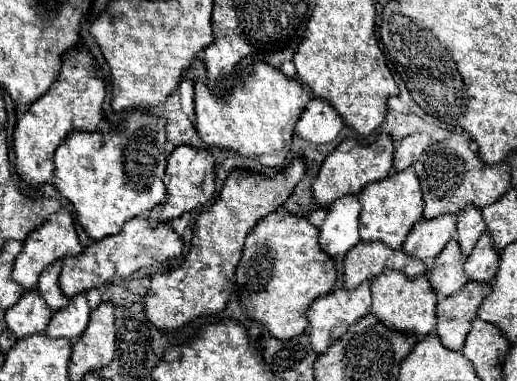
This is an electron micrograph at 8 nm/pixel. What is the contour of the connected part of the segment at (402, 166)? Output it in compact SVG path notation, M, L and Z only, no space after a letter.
M412 134L402 138L394 148L394 172L402 172L410 168L420 158L420 154L428 144L430 138L426 134Z

